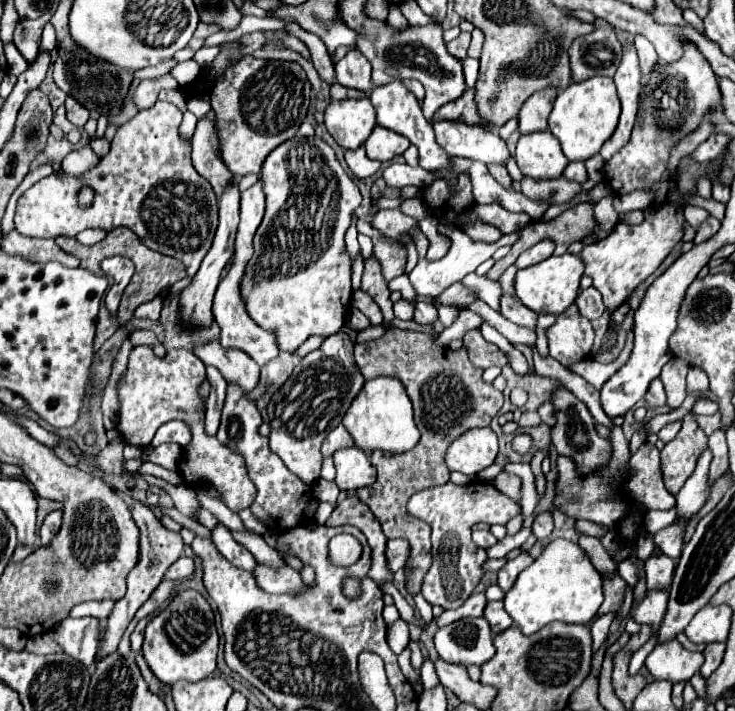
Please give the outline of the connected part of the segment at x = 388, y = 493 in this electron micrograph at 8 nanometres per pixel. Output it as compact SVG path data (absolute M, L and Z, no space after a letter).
M387 329L383 337L355 345L355 361L365 379L395 377L403 383L413 409L415 423L421 431L421 441L407 453L385 453L373 451L371 463L377 469L377 481L363 489L357 489L357 497L375 513L387 539L403 537L411 545L409 561L413 575L407 581L409 595L421 591L423 577L431 565L431 529L425 521L415 519L407 513L405 505L409 497L421 489L443 485L449 481L449 469L445 465L445 449L449 443L473 427L489 427L491 419L503 407L503 393L481 381L481 369L475 369L465 349L453 353L447 347L437 347L431 335L419 331Z

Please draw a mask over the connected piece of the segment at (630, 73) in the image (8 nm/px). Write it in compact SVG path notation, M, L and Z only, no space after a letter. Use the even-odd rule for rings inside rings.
M631 41L623 43L623 57L621 57L619 69L613 79L615 79L617 93L621 99L621 119L611 139L607 139L599 151L605 161L629 141L631 129L637 117L637 103L639 103L639 91L641 91L641 69L637 53L635 53L635 45Z

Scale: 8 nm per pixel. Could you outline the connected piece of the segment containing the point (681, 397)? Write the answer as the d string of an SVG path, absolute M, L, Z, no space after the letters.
M673 357L669 359L667 365L663 365L659 379L665 385L669 407L679 407L685 401L685 375L687 375L687 363L679 357Z

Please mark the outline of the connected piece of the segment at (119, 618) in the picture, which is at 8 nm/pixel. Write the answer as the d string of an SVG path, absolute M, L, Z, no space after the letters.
M133 499L133 509L131 509L131 515L137 523L137 527L141 529L141 555L139 555L139 565L129 573L127 577L127 593L123 599L119 599L111 611L111 615L107 617L107 625L105 625L105 635L101 639L101 645L99 645L99 653L97 653L97 661L101 657L107 657L111 653L117 651L117 645L127 629L127 625L131 623L135 611L149 599L149 595L155 591L155 587L161 583L165 571L183 555L183 549L185 549L185 543L181 539L179 533L173 533L173 531L167 531L161 521L155 517L155 513L143 505L139 499Z

